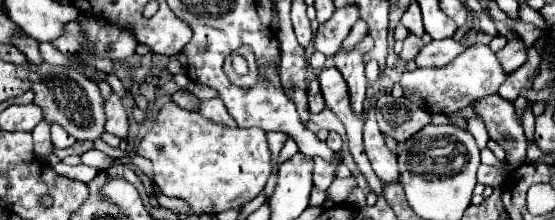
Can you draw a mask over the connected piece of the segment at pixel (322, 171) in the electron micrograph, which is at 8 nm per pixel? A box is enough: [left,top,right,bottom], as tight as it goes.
[313,151,343,191]

